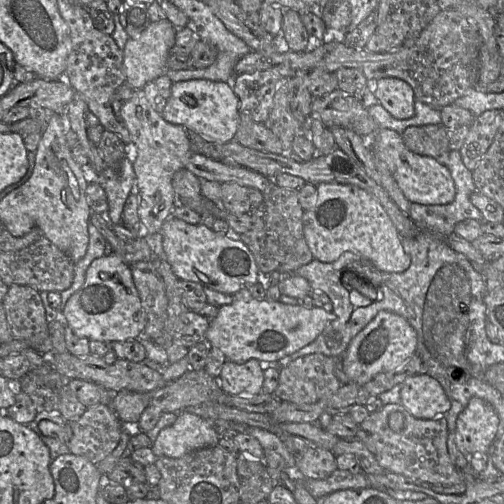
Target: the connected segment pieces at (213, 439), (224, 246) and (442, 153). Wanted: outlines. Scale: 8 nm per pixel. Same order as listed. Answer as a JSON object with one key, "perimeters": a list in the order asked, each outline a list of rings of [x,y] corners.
{"perimeters":[[[[188,411],[177,413],[176,421],[162,429],[152,443],[151,449],[157,457],[180,458],[200,449],[217,446],[221,436],[212,422]]],[[[174,217],[168,218],[160,232],[166,261],[178,279],[192,281],[212,290],[235,295],[241,289],[260,282],[260,270],[248,247],[240,240],[217,233],[202,224],[192,225]]],[[[443,124],[410,126],[402,133],[402,137],[410,151],[448,165],[451,152],[449,130]]]]}

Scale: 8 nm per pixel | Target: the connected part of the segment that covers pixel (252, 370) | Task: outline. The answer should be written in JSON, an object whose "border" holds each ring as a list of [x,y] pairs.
{"border":[[[256,359],[244,364],[226,361],[217,381],[222,391],[232,396],[253,396],[262,392],[264,365]]]}

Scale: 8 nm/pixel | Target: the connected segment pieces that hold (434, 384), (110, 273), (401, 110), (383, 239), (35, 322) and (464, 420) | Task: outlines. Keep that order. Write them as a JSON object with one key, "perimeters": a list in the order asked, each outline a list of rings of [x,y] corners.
{"perimeters":[[[[429,375],[409,376],[401,385],[401,404],[416,418],[444,417],[451,407],[442,385]]],[[[114,252],[93,260],[87,269],[83,285],[64,305],[61,319],[78,337],[90,341],[138,340],[146,326],[146,314],[130,265]]],[[[386,77],[370,81],[372,92],[381,104],[396,119],[409,119],[414,116],[416,101],[414,91],[405,81]]],[[[321,183],[316,188],[315,206],[304,211],[302,218],[304,236],[315,259],[323,263],[337,260],[365,260],[377,269],[389,273],[400,273],[409,268],[411,258],[405,252],[401,237],[391,218],[375,196],[349,184]]],[[[13,284],[1,302],[14,338],[27,342],[37,351],[48,337],[49,325],[40,293],[30,286]]],[[[473,397],[459,414],[456,421],[455,442],[458,449],[470,456],[488,454],[497,439],[499,417],[487,401]]]]}

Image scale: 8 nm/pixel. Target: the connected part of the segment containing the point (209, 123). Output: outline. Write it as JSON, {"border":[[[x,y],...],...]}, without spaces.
{"border":[[[193,79],[174,82],[171,95],[161,113],[164,120],[180,125],[214,143],[225,144],[234,140],[239,127],[239,99],[226,82]]]}

